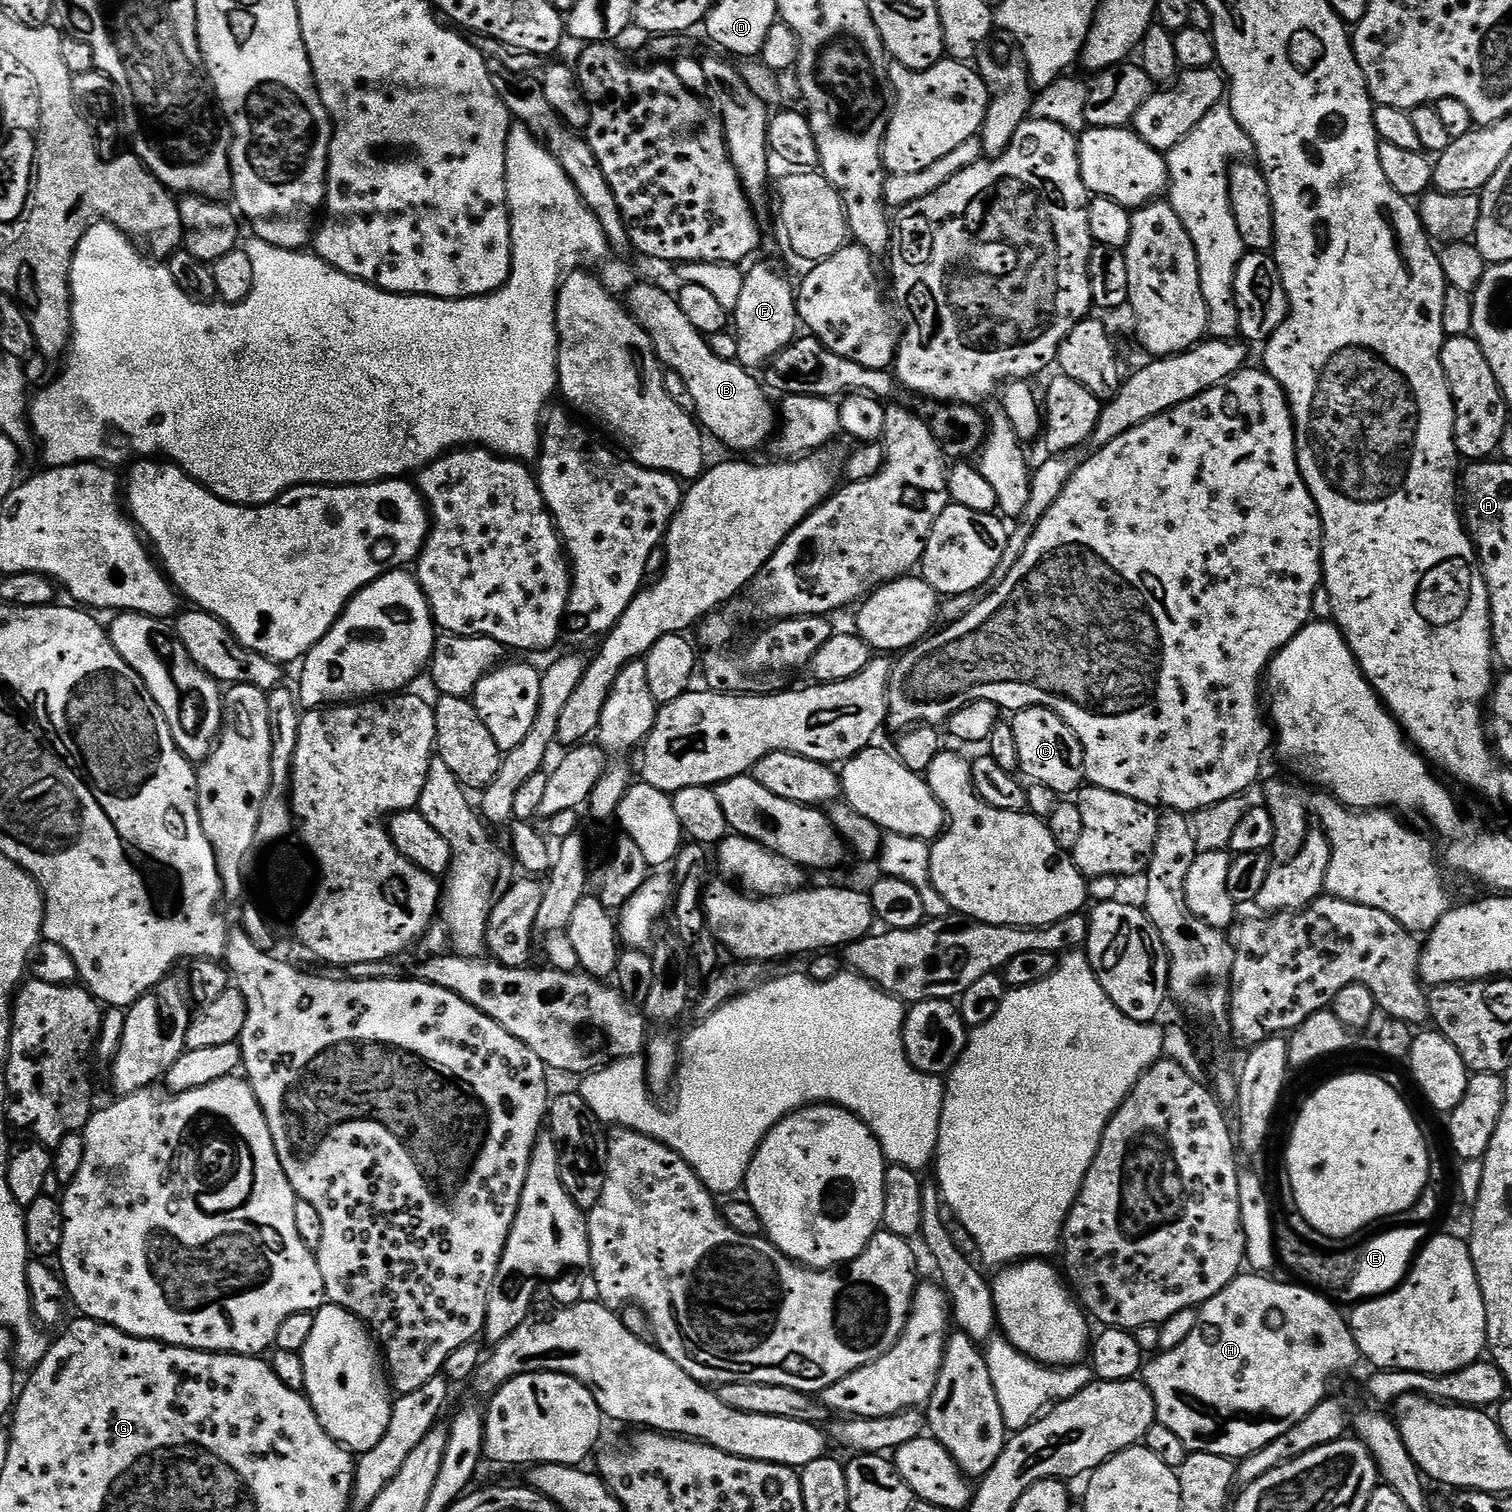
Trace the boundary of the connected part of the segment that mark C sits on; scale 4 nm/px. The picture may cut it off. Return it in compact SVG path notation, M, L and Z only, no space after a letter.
M1025 708L1013 716L1016 717L1011 717L1010 723L1017 743L1020 772L1028 775L1029 781L1050 786L1050 790L1058 794L1079 793L1086 784L1084 747L1078 742L1074 730L1070 730L1063 718L1048 708Z

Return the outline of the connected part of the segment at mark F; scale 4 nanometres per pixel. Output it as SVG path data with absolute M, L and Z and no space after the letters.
M756 264L744 272L742 295L734 309L734 335L738 338L738 363L743 368L757 370L771 365L772 359L797 339L796 292L782 273L768 264Z

